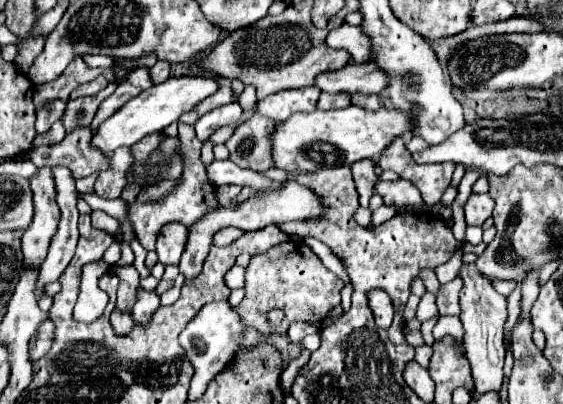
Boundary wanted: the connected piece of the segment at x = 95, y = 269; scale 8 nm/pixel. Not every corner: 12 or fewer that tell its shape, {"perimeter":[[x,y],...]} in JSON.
{"perimeter":[[106,261],[84,265],[74,321],[96,321],[108,303],[98,279]]}

